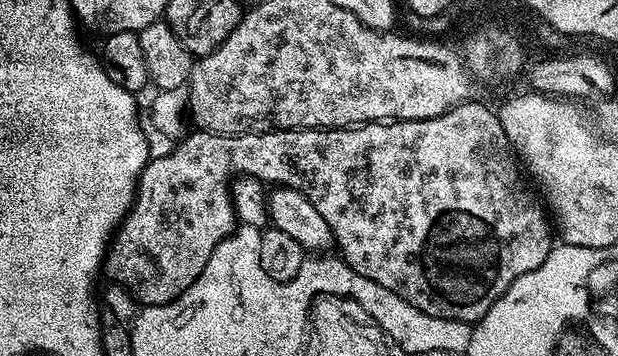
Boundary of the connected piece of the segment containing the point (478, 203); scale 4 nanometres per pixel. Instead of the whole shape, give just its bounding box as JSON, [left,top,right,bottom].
[103,99,555,323]

